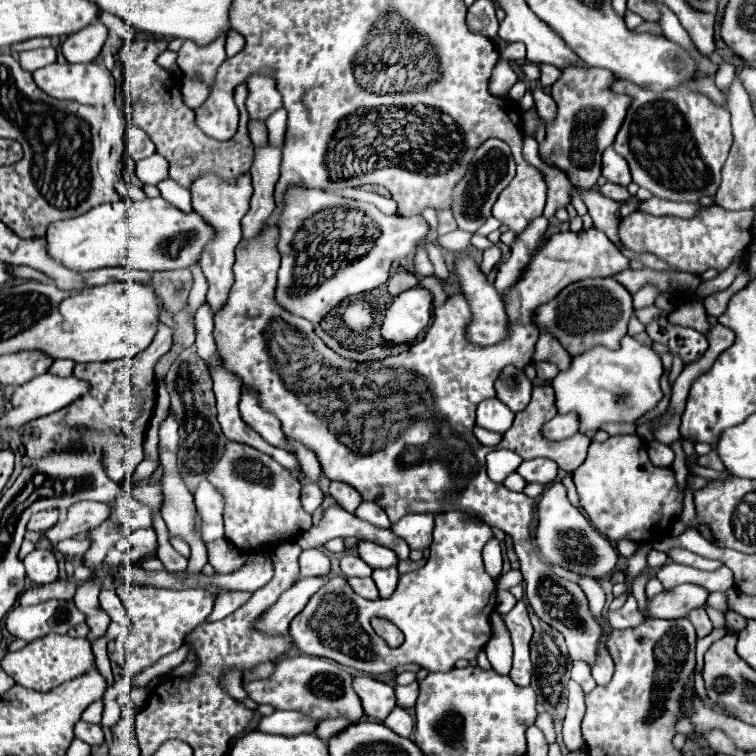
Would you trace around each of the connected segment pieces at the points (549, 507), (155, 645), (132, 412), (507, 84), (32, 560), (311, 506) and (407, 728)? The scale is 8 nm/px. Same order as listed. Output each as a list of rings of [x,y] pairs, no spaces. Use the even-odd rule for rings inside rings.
[[[553,482],[553,486],[541,494],[541,500],[537,504],[535,544],[549,564],[557,564],[565,570],[589,576],[593,580],[607,578],[615,570],[619,558],[613,544],[597,528],[593,528],[593,524],[583,516],[579,508],[567,500],[567,492],[561,482]]]
[[[127,582],[117,586],[117,594],[123,600],[129,618],[127,635],[119,635],[115,639],[115,649],[125,652],[122,666],[125,676],[135,676],[137,672],[145,670],[147,666],[155,664],[161,657],[181,646],[185,642],[185,636],[207,620],[216,598],[204,589],[171,590],[155,586],[135,586]]]
[[[157,326],[157,334],[149,348],[141,356],[129,360],[77,364],[73,374],[89,384],[89,392],[79,400],[71,402],[59,412],[29,422],[27,432],[21,434],[21,442],[27,448],[31,460],[43,456],[53,448],[99,448],[105,456],[105,468],[111,480],[123,482],[131,476],[137,464],[143,460],[143,438],[155,408],[155,364],[173,344],[173,332],[167,326]]]
[[[499,58],[489,80],[489,92],[493,96],[503,96],[515,82],[517,82],[517,74],[513,72],[513,68],[505,58]]]
[[[35,548],[25,560],[27,578],[35,584],[51,584],[57,580],[57,560],[55,554],[47,548]]]
[[[315,482],[313,484],[305,484],[301,488],[301,504],[303,504],[305,512],[309,512],[309,514],[315,512],[319,508],[321,500],[323,500],[323,494],[321,494],[321,490],[319,490],[319,486]]]
[[[393,708],[393,712],[383,722],[387,728],[391,728],[395,734],[409,738],[413,734],[413,718],[403,708]]]

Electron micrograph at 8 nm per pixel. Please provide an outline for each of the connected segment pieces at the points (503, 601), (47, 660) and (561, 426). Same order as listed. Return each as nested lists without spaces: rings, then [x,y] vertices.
[[[497,590],[497,612],[499,614],[507,614],[515,604],[517,604],[517,600],[511,596],[511,592]]]
[[[53,634],[53,636],[45,636],[41,640],[29,642],[23,650],[9,652],[3,658],[1,666],[17,684],[37,690],[37,692],[49,692],[67,680],[73,680],[73,678],[79,678],[91,670],[97,670],[91,642],[87,638],[71,638],[67,634],[65,636]]]
[[[557,414],[553,420],[549,420],[543,428],[541,428],[543,438],[559,442],[559,440],[567,440],[573,434],[577,434],[577,416],[573,414]]]

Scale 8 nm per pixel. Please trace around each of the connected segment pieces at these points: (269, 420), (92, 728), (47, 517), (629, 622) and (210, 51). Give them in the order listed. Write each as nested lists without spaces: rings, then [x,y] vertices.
[[[243,390],[241,402],[239,402],[239,412],[241,412],[243,422],[249,424],[255,432],[259,432],[263,440],[267,440],[269,444],[273,444],[277,448],[293,452],[293,446],[287,442],[287,438],[281,432],[279,420],[259,406],[257,394],[253,390]]]
[[[79,720],[73,728],[75,732],[75,738],[87,742],[87,744],[101,744],[103,742],[103,730],[99,724],[89,724],[89,722],[83,722]]]
[[[57,510],[37,512],[37,514],[31,516],[31,520],[29,520],[29,524],[27,524],[27,530],[29,530],[29,532],[39,532],[39,534],[43,534],[43,532],[49,530],[57,520],[59,520],[59,512],[57,512]]]
[[[629,594],[627,602],[623,604],[623,608],[611,612],[607,616],[607,620],[609,620],[611,628],[621,628],[623,630],[623,628],[635,628],[635,626],[639,626],[641,622],[645,622],[645,616],[639,612],[637,600],[633,598],[633,594]]]
[[[219,34],[217,40],[213,40],[207,46],[199,46],[193,40],[185,40],[179,50],[177,64],[183,70],[183,74],[199,78],[211,86],[219,64],[225,60],[223,44],[225,44],[223,34]]]

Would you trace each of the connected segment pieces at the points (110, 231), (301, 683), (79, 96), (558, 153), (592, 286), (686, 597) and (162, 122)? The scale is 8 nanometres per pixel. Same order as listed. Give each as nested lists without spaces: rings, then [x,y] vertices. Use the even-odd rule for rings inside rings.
[[[147,198],[143,202],[119,200],[113,204],[101,204],[77,218],[51,222],[47,228],[45,240],[47,240],[47,254],[55,262],[59,262],[65,268],[75,270],[75,272],[91,272],[91,270],[113,268],[113,266],[157,272],[157,270],[189,268],[189,264],[193,264],[193,260],[199,260],[201,250],[209,242],[211,236],[213,236],[213,230],[209,228],[209,224],[205,224],[201,220],[201,216],[197,216],[197,212],[185,214],[163,198],[153,198],[153,200]]]
[[[295,656],[283,658],[275,664],[271,676],[243,684],[249,698],[257,704],[271,704],[275,710],[297,710],[315,722],[345,716],[351,722],[363,718],[363,706],[353,690],[353,676],[337,662],[317,656]]]
[[[49,64],[45,68],[39,68],[33,72],[35,84],[47,92],[53,98],[63,98],[63,100],[75,100],[83,105],[97,106],[105,115],[105,106],[114,104],[115,82],[111,72],[102,65],[93,64]]]
[[[571,64],[561,70],[561,78],[551,86],[557,114],[547,124],[547,136],[539,144],[539,154],[557,164],[575,188],[589,190],[597,184],[601,176],[601,154],[613,144],[631,106],[631,96],[611,90],[615,80],[611,70]]]
[[[587,278],[573,282],[559,292],[557,298],[537,308],[535,322],[545,326],[563,344],[563,348],[575,356],[597,344],[611,350],[619,348],[619,340],[627,334],[627,322],[633,314],[631,294],[615,278]]]
[[[681,584],[673,590],[663,590],[661,594],[647,600],[647,616],[651,618],[683,618],[693,608],[699,608],[705,604],[709,592],[695,584]]]
[[[137,38],[133,42],[127,42],[121,48],[125,78],[129,82],[127,106],[131,104],[131,122],[147,132],[147,136],[157,146],[157,152],[169,162],[169,176],[183,188],[191,188],[195,178],[207,172],[217,174],[223,180],[235,180],[241,174],[249,172],[253,162],[253,142],[249,140],[249,134],[247,134],[247,120],[249,120],[245,110],[247,86],[239,84],[235,88],[235,104],[241,112],[237,134],[225,142],[213,140],[201,134],[201,130],[195,126],[193,110],[183,102],[181,84],[165,68],[157,64],[157,58],[165,48],[167,48],[167,42],[163,38],[159,40]]]

